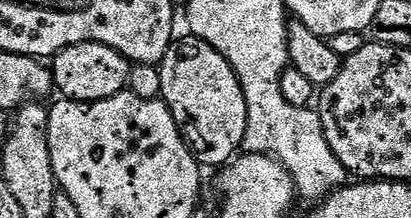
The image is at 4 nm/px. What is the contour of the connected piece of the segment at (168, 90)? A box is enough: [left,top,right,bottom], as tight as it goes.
[158,38,247,169]

